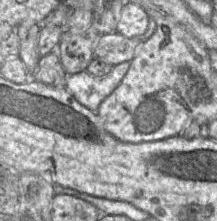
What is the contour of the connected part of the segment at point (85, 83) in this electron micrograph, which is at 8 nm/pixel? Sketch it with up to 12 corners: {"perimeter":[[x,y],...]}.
{"perimeter":[[119,63],[105,76],[69,75],[64,88],[96,112],[120,84],[129,66]]}

